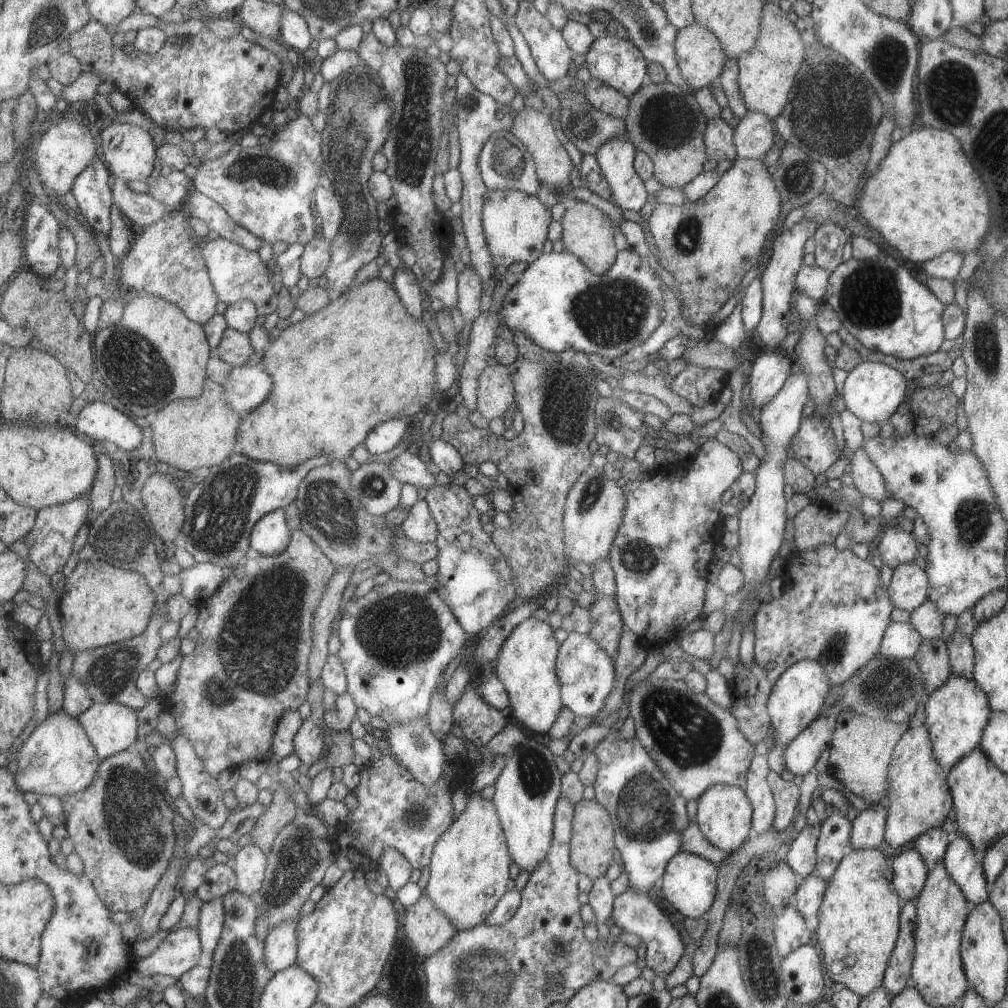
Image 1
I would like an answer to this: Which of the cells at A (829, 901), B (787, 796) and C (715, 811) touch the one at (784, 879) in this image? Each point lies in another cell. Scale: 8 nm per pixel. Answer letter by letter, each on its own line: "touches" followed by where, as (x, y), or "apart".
A: apart
B: apart
C: apart

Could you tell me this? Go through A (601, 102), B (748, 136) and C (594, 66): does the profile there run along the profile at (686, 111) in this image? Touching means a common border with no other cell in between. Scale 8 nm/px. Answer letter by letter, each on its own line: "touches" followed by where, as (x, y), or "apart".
A: touches (627, 108)
B: apart
C: touches (636, 90)

